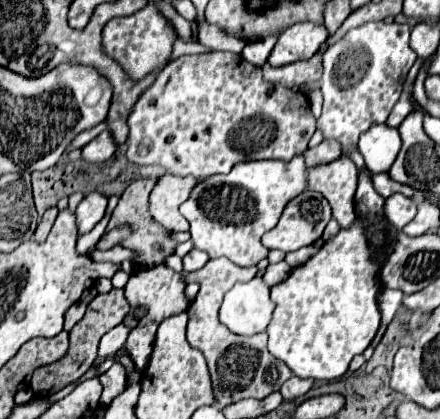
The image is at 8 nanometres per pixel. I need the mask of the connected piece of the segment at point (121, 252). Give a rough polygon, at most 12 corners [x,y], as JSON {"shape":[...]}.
{"shape":[[118,245],[106,251],[95,249],[91,257],[96,262],[107,260],[121,268],[123,260],[134,260],[132,250]]}

